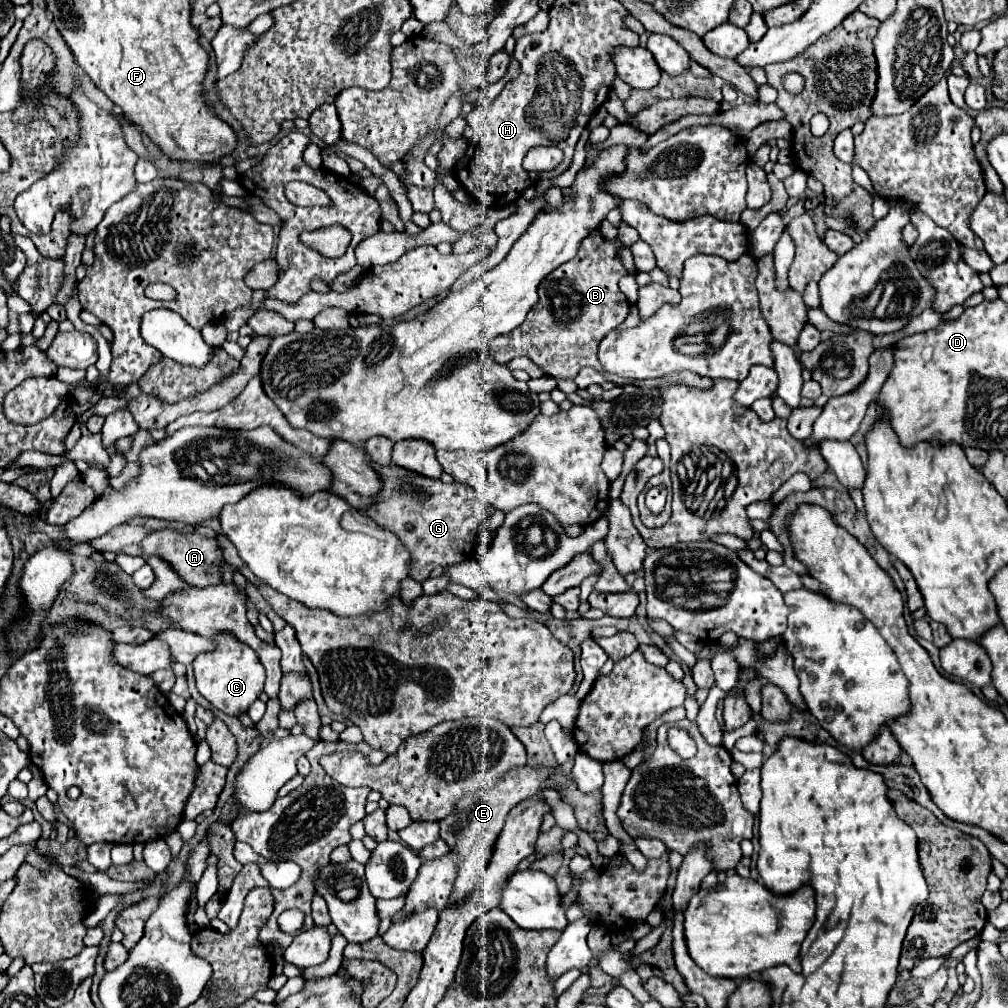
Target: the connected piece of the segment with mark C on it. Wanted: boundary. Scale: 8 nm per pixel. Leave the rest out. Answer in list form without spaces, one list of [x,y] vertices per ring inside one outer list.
[[[218,633],[210,637],[210,641],[214,643],[214,649],[196,655],[196,661],[192,663],[198,691],[216,709],[228,715],[238,715],[258,699],[266,677],[264,667],[260,665],[256,653],[230,633]]]

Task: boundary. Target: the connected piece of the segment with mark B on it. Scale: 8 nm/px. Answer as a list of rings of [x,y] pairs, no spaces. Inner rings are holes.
[[[598,233],[586,237],[580,243],[576,257],[560,265],[560,269],[554,269],[544,279],[540,303],[532,307],[520,327],[502,337],[502,343],[494,343],[490,347],[490,357],[496,363],[508,363],[514,357],[526,355],[546,375],[556,379],[574,379],[586,365],[600,371],[596,357],[598,343],[608,331],[622,325],[628,315],[628,299],[618,289],[618,281],[626,275],[626,269],[616,251],[618,247],[604,241]]]

